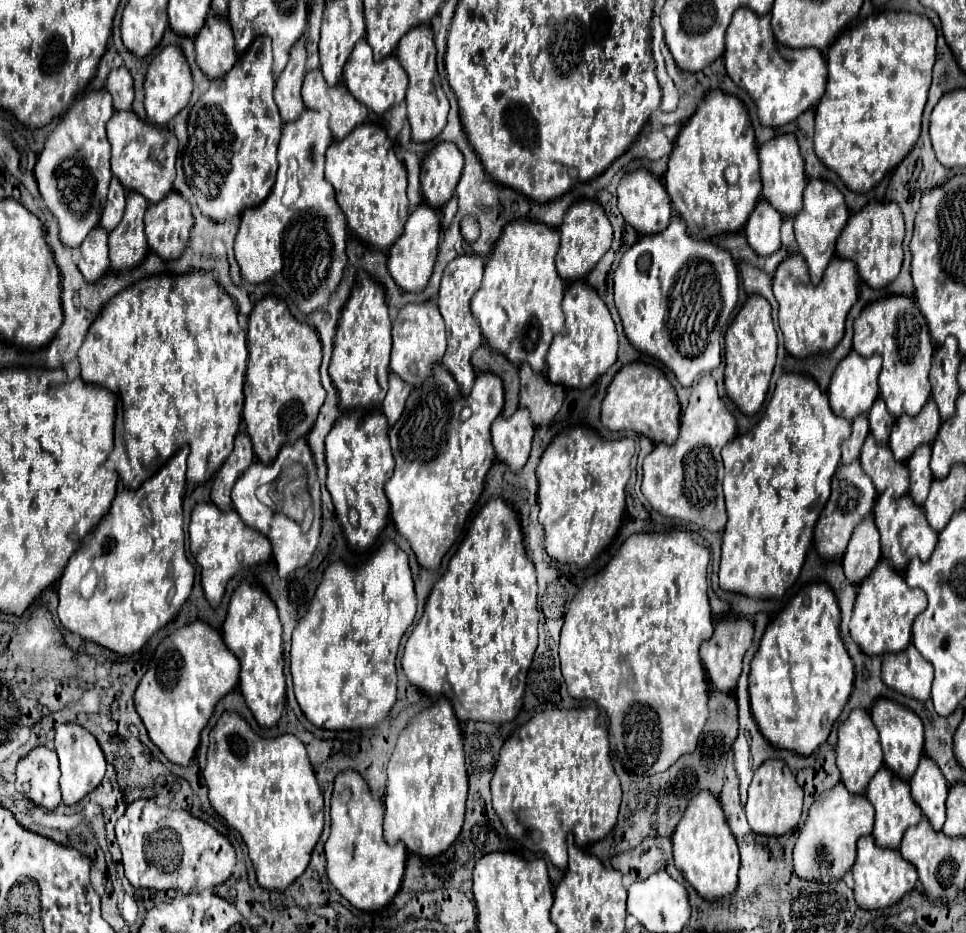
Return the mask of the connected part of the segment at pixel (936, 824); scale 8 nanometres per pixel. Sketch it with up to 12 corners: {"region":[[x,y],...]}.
{"region":[[922,756],[910,778],[912,798],[938,832],[948,784]]}

